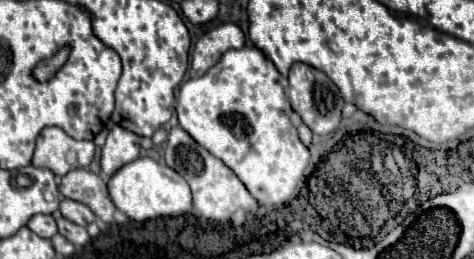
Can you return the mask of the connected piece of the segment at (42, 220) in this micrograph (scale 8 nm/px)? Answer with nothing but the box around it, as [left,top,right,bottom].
[28,215,58,239]

